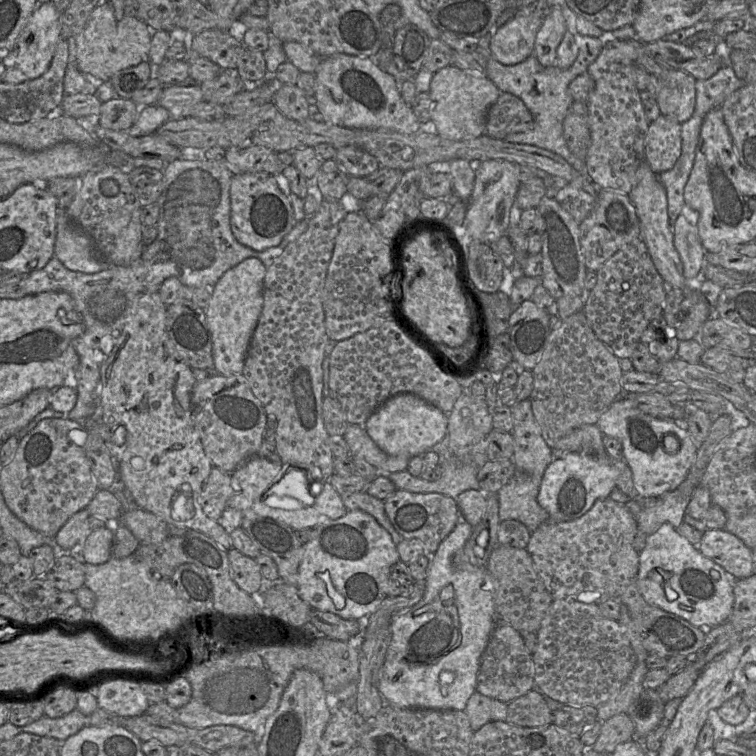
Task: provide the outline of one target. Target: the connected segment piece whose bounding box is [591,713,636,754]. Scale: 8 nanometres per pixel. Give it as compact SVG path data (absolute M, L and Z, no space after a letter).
M621 713L603 722L600 734L591 749L608 754L633 737L636 737L635 725L628 713Z

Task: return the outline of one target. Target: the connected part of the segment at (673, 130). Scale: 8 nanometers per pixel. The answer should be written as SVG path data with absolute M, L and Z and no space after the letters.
M660 115L650 123L645 139L645 161L656 174L672 169L682 150L682 123Z

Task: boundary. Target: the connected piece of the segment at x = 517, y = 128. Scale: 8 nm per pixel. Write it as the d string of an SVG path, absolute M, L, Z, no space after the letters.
M501 92L486 113L486 135L504 140L512 133L526 132L534 127L534 117L517 96Z

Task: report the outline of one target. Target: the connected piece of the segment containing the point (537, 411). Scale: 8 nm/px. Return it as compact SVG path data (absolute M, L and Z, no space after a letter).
M583 310L562 320L561 325L551 331L545 350L532 370L532 374L534 384L529 398L532 411L541 427L542 437L552 449L561 437L575 428L596 424L610 405L624 394L622 388L624 372L621 369L619 358L597 338Z

